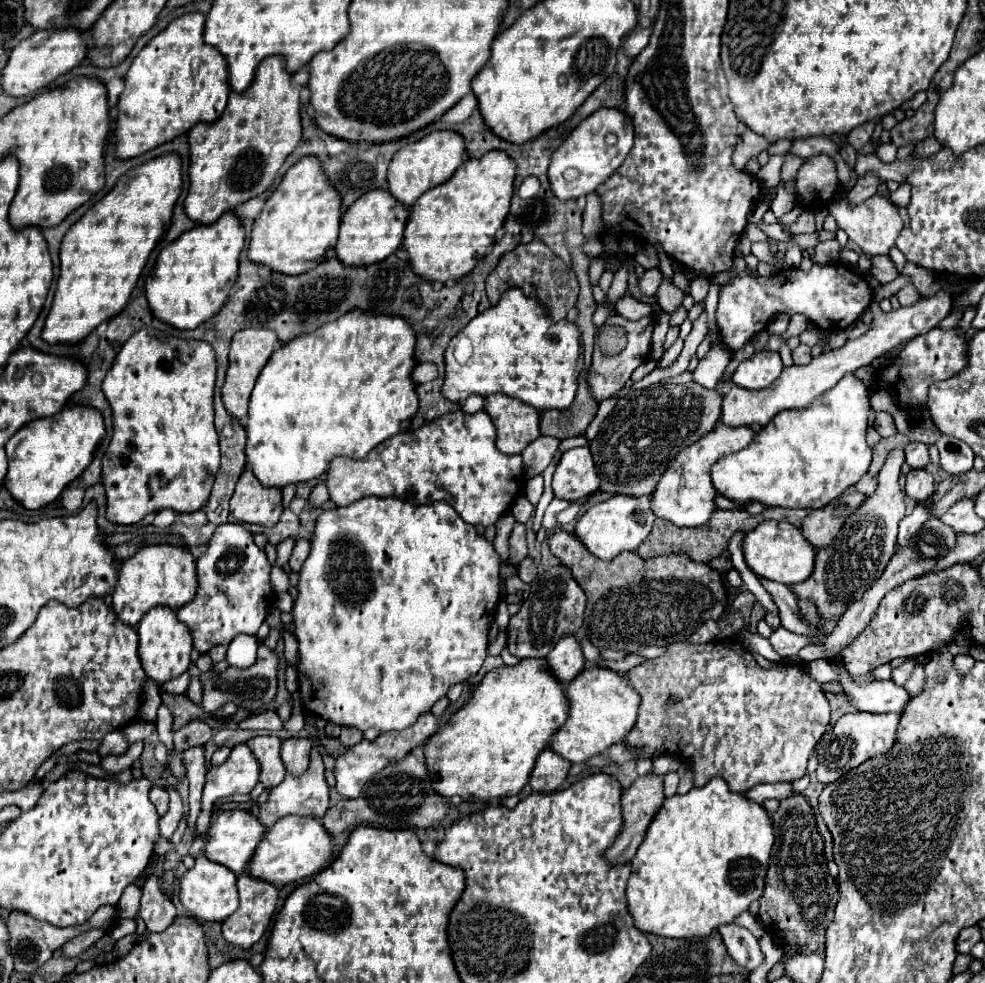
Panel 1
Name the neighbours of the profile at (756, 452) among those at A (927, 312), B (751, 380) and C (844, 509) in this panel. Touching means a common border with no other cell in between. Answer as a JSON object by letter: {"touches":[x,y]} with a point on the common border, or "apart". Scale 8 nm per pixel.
{"A":{"touches":[806,404]},"B":"apart","C":{"touches":[830,500]}}

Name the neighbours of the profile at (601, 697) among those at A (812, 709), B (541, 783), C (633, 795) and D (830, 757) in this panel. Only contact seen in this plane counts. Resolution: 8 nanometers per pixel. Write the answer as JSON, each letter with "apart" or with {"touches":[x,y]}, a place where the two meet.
{"A":{"touches":[638,708]},"B":{"touches":[560,755]},"C":"apart","D":"apart"}

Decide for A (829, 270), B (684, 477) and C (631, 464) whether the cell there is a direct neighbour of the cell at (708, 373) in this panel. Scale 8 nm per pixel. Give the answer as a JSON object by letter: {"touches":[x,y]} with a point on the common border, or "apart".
{"A":{"touches":[726,346]},"B":"apart","C":{"touches":[703,385]}}

